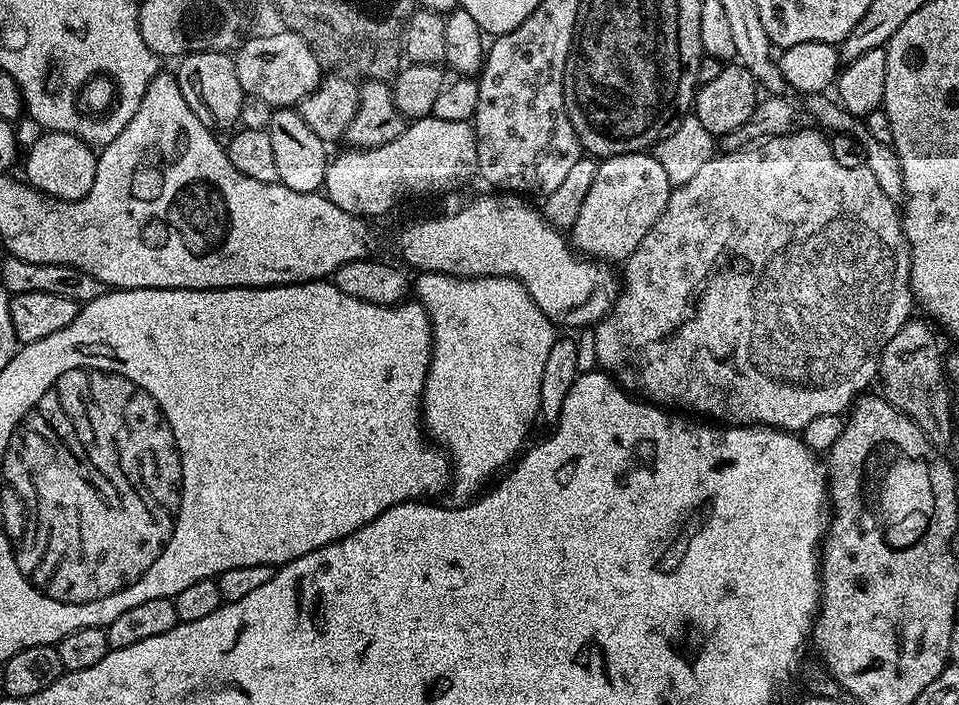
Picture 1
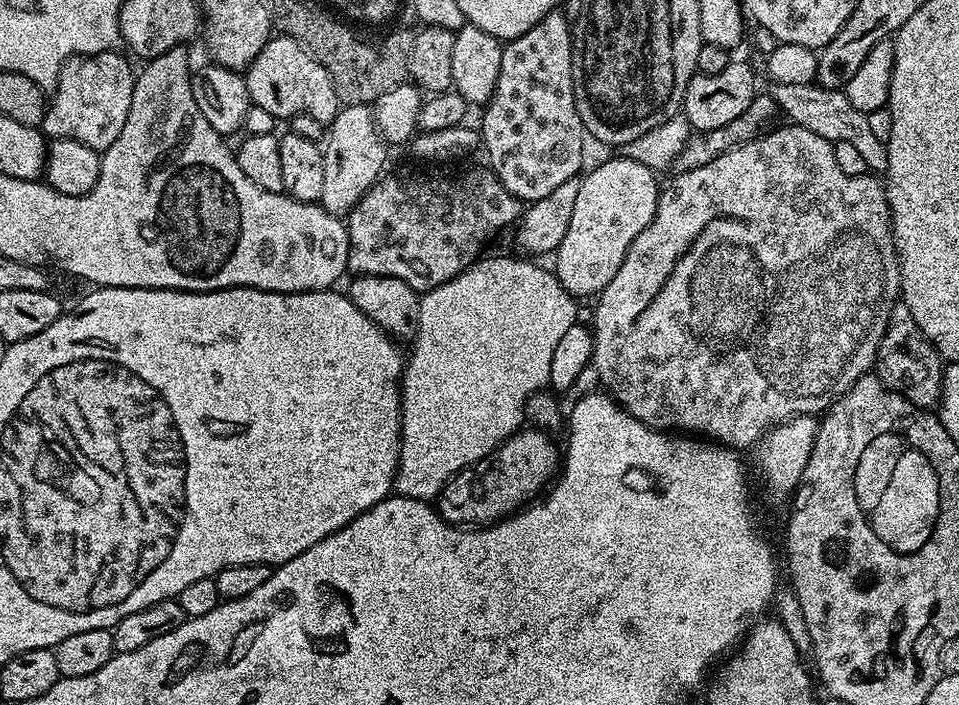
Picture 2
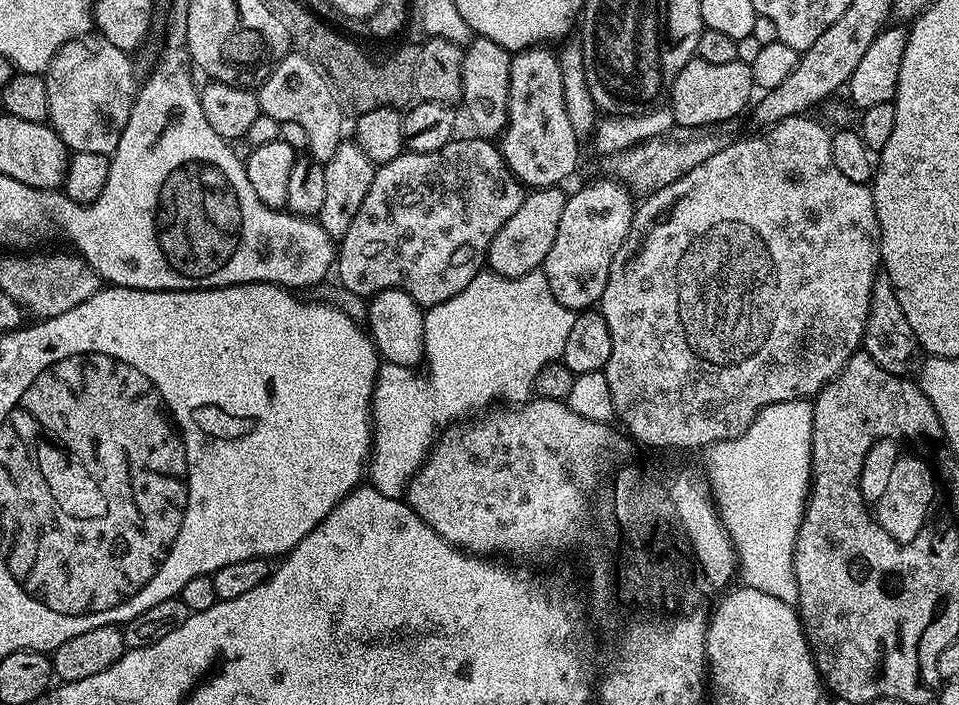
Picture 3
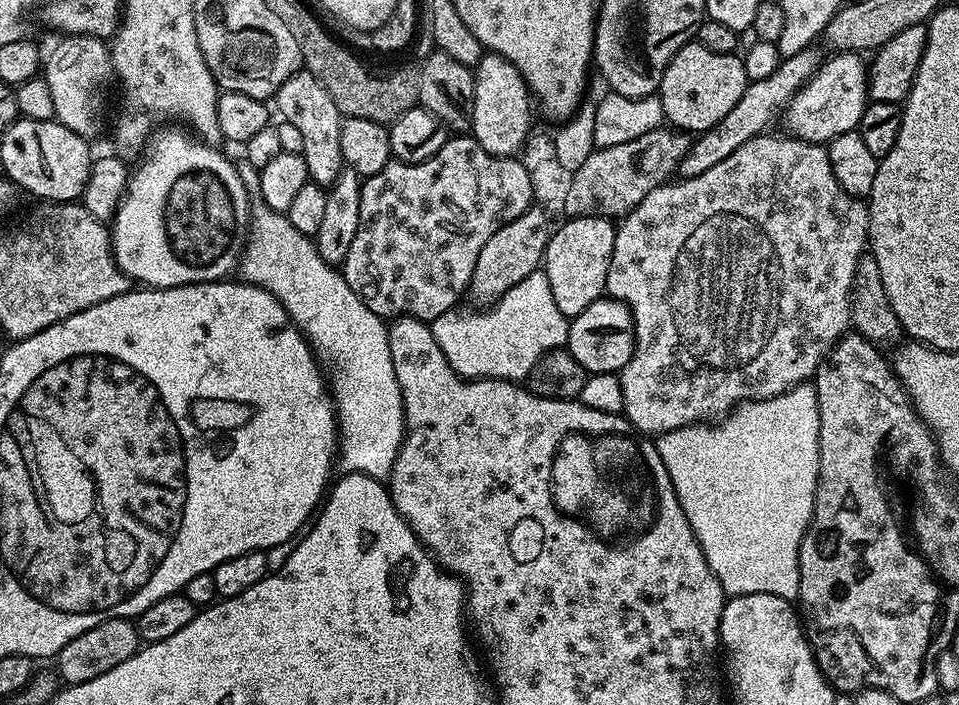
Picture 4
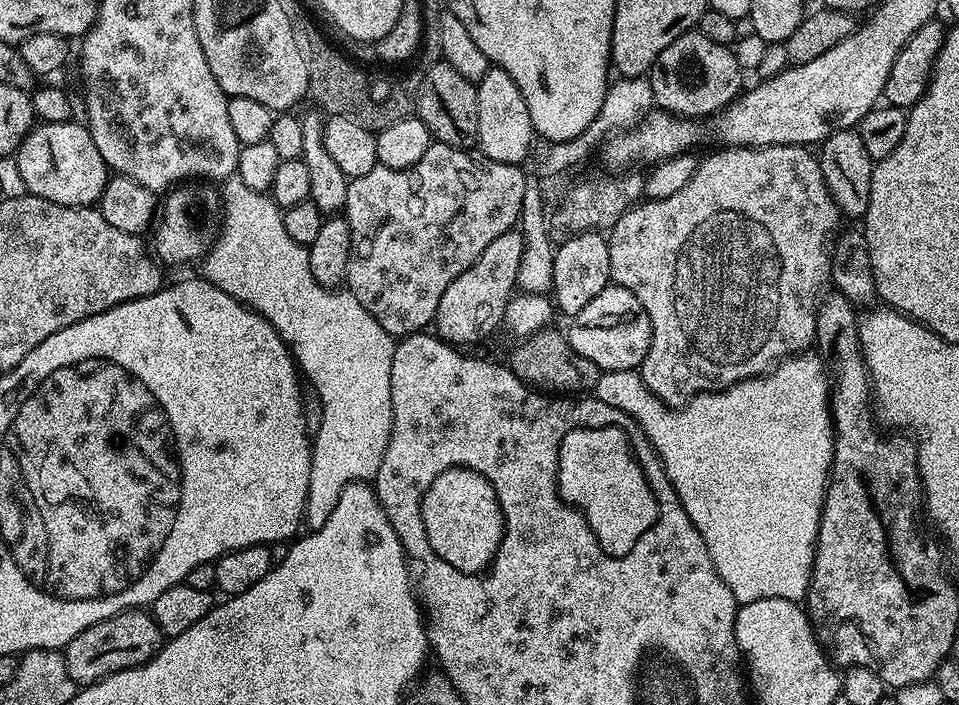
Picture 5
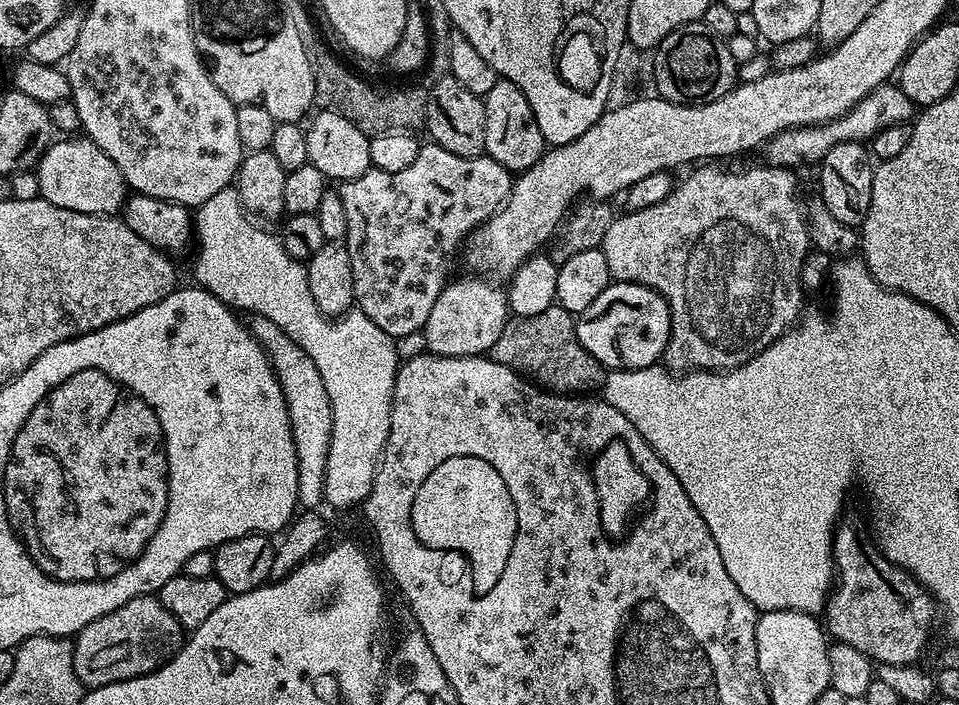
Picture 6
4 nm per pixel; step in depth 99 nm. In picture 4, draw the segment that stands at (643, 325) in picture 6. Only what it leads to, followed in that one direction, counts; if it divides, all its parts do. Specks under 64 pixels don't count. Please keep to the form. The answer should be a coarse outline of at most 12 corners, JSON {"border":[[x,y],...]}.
{"border":[[620,300],[571,317],[566,351],[585,372],[619,373],[636,345]]}

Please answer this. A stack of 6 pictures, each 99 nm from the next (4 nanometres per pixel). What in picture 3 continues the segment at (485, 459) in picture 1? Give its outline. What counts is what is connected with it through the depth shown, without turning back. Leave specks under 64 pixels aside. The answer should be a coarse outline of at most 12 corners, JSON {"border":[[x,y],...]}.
{"border":[[481,270],[385,363],[371,487],[401,499],[445,428],[525,403],[577,313],[543,270]]}

